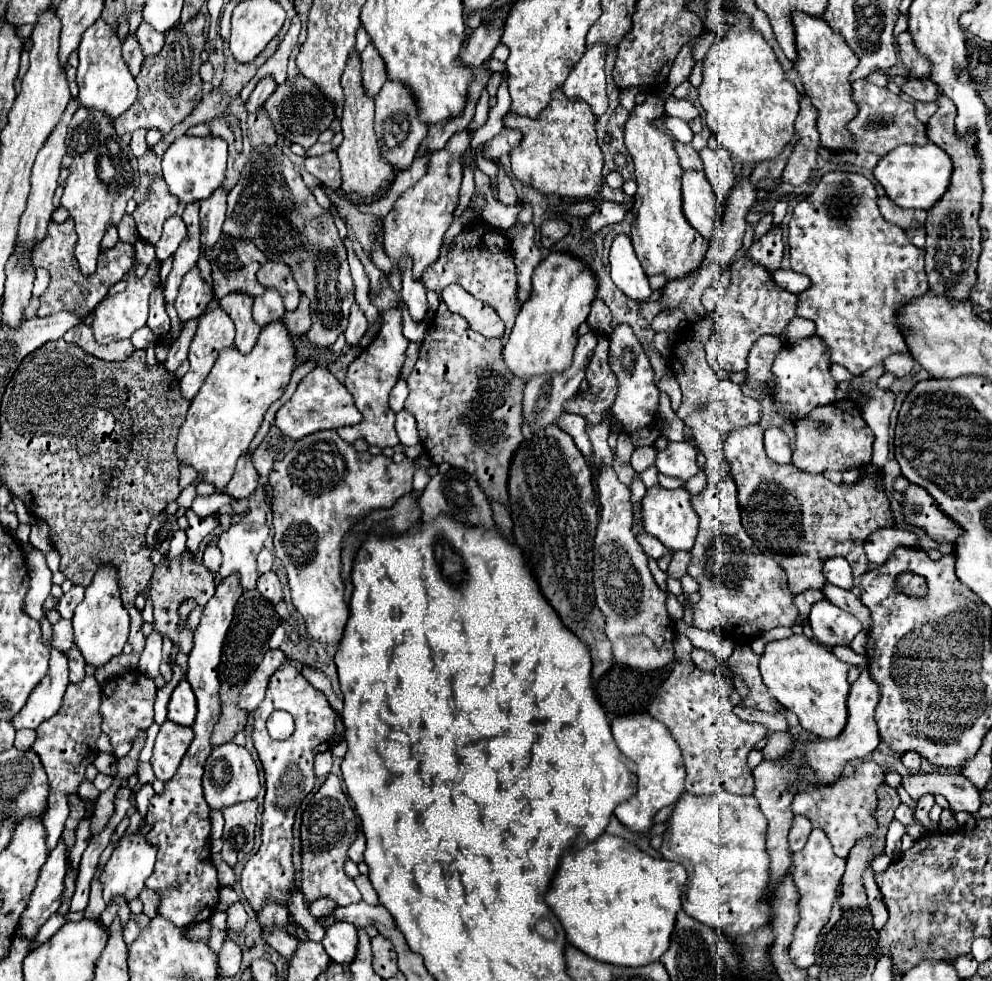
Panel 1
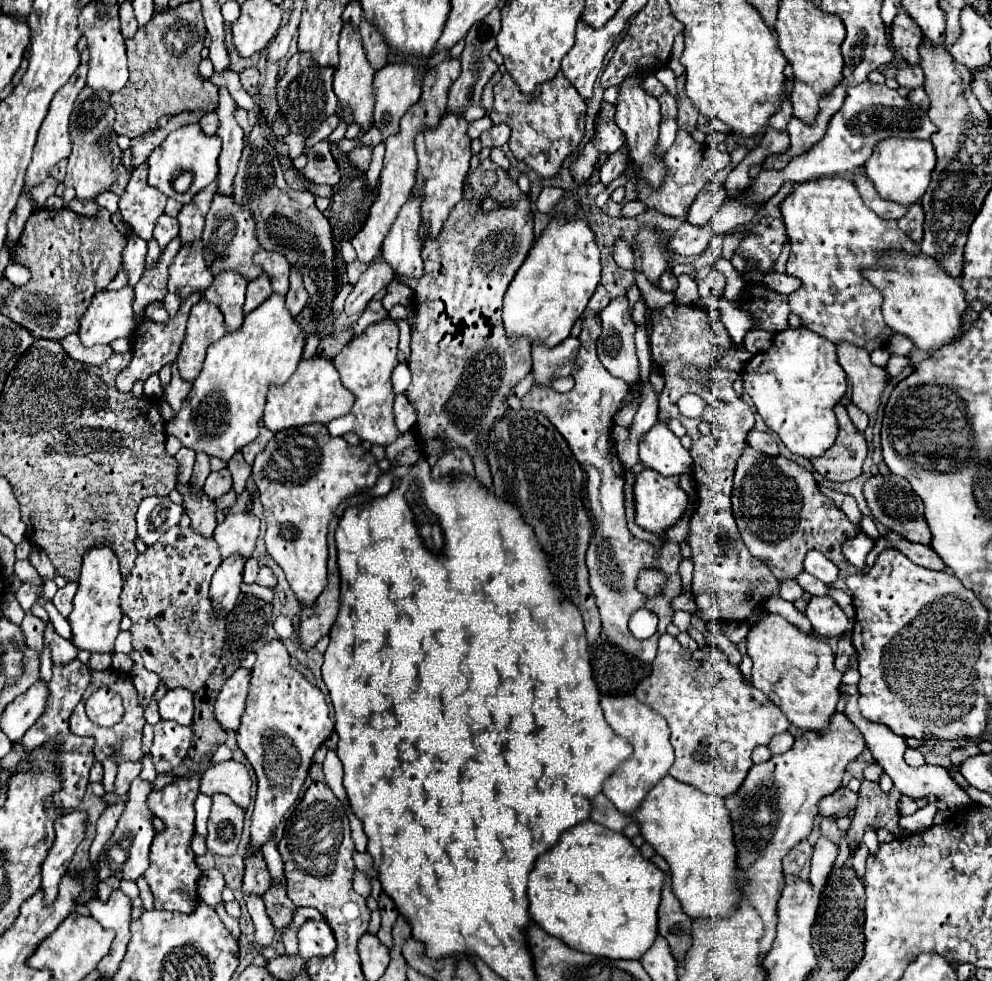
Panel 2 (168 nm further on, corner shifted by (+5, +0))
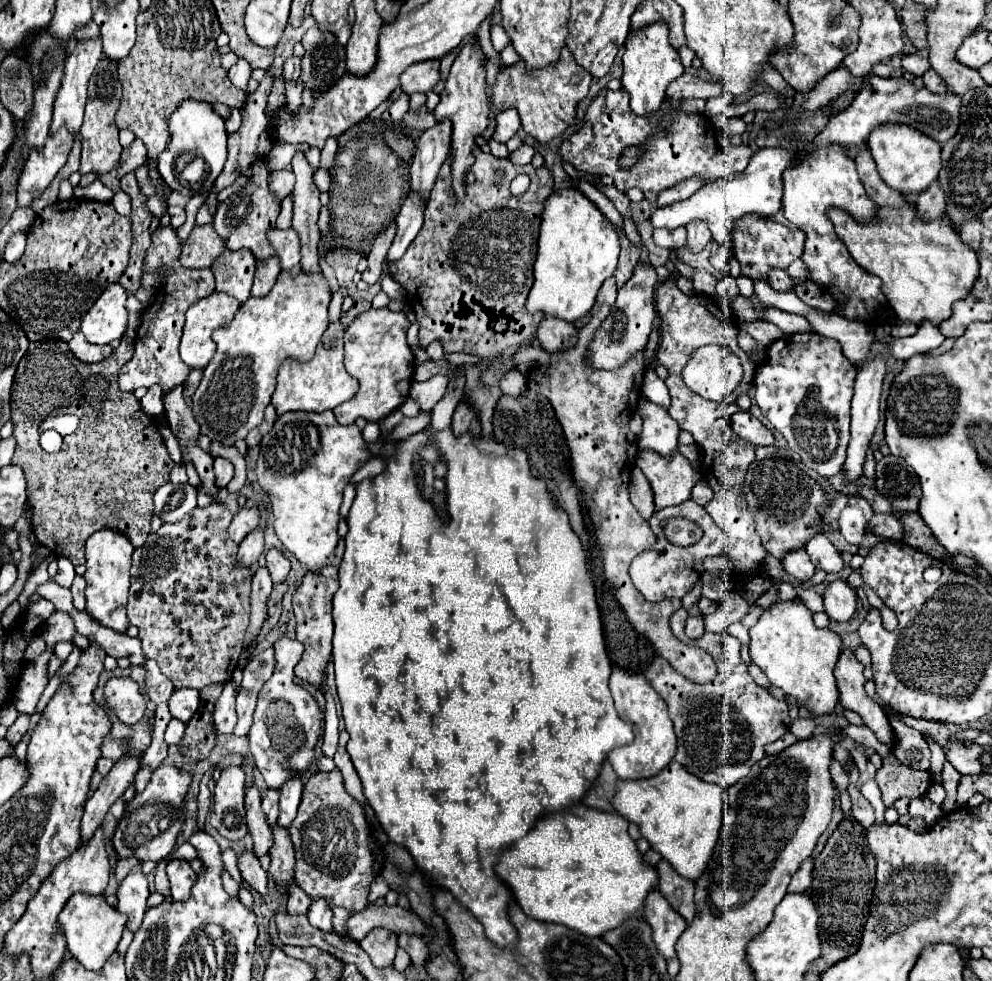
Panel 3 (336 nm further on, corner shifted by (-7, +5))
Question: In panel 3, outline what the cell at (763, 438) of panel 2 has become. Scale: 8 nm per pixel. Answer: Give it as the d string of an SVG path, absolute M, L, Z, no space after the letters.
M740 411L740 413L736 413L734 417L732 417L732 429L740 435L740 437L744 437L746 441L750 441L752 445L774 445L774 435L772 435L772 431L770 429L766 429L752 413L744 413L744 411Z

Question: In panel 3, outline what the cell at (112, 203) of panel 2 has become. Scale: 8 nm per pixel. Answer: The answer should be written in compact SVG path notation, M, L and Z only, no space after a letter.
M96 179L90 187L80 187L80 185L76 185L74 187L74 195L76 197L86 197L86 199L92 199L92 201L104 201L104 203L108 203L108 201L112 201L112 197L114 197L114 191L112 189L108 189L100 179Z

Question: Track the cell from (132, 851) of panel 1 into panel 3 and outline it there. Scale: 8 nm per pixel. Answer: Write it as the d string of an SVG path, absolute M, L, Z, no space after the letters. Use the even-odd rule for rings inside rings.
M160 765L158 769L152 771L152 779L148 781L142 795L136 795L132 801L126 803L126 809L134 809L134 811L130 811L126 817L120 819L116 833L112 837L112 845L114 845L120 859L134 855L140 861L158 863L160 859L164 859L174 849L180 827L186 819L184 795L188 791L190 781L192 781L190 773L184 773L176 767ZM146 809L154 809L154 815L150 815Z

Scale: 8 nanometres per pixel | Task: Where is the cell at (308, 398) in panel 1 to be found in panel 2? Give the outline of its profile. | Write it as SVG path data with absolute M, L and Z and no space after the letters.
M316 354L310 360L302 360L298 370L290 376L290 380L282 386L270 386L266 408L264 408L264 426L272 432L280 432L292 426L304 426L312 422L328 424L334 418L340 418L354 404L354 394L346 390L340 382L340 376L330 358Z

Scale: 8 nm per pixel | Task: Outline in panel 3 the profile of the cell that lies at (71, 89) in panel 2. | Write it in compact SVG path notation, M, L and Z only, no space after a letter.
M88 39L78 43L76 51L72 55L68 55L66 59L66 75L62 79L62 89L58 91L58 97L54 101L54 119L52 119L52 127L50 133L54 135L60 127L68 129L72 133L72 137L80 135L82 129L82 121L84 121L84 105L86 105L86 89L88 89L88 81L98 65L102 57L102 41L100 39Z

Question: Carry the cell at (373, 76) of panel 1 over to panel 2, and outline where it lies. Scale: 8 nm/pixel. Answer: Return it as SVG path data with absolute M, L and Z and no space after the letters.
M360 22L360 34L362 34L364 50L368 54L370 64L376 70L384 68L386 58L388 58L388 46L386 46L386 40L382 38L382 32L374 30L374 26L370 26L370 22Z

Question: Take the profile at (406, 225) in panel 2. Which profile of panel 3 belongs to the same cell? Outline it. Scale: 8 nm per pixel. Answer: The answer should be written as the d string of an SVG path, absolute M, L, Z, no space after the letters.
M450 121L436 123L424 131L416 143L416 153L410 167L410 189L420 195L422 203L428 205L432 187L438 171L450 153Z

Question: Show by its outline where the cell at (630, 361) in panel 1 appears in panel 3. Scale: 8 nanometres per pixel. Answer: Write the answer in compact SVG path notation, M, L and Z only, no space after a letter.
M638 265L634 269L634 277L618 291L616 303L608 315L608 319L598 327L594 341L590 343L590 365L596 369L618 369L638 353L644 351L656 309L654 309L654 289L656 289L656 273L654 267Z

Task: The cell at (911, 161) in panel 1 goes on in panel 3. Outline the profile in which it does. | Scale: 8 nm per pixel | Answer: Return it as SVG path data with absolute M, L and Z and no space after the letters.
M882 125L868 137L868 149L876 161L878 173L884 183L906 197L914 197L930 187L932 181L938 179L938 171L942 167L940 151L942 145L908 125Z

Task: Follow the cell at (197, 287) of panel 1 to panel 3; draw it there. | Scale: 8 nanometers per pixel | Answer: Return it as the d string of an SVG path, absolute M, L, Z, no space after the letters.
M196 225L188 237L188 243L182 247L180 265L186 269L206 269L212 267L224 251L226 245L212 225Z

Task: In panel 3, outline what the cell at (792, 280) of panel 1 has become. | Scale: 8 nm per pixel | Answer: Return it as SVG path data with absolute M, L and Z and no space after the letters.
M772 269L768 273L768 283L776 291L794 291L794 281L784 269Z

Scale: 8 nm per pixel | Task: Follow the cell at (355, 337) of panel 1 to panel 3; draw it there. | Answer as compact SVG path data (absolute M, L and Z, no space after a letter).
M408 193L408 199L404 201L404 205L396 217L398 233L386 255L386 263L398 261L406 253L406 247L412 243L412 239L422 229L422 219L424 219L424 213L418 213L418 197L414 197L414 193Z

